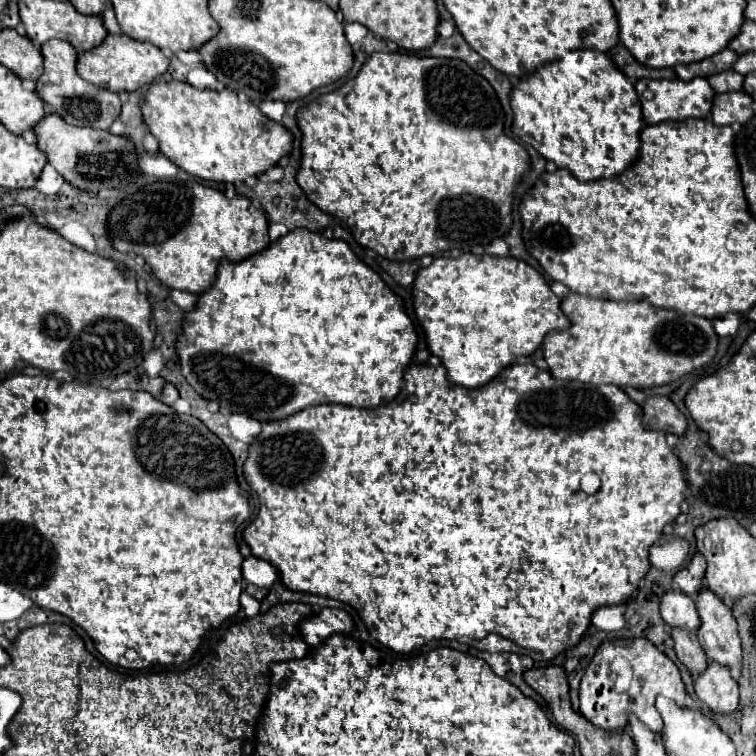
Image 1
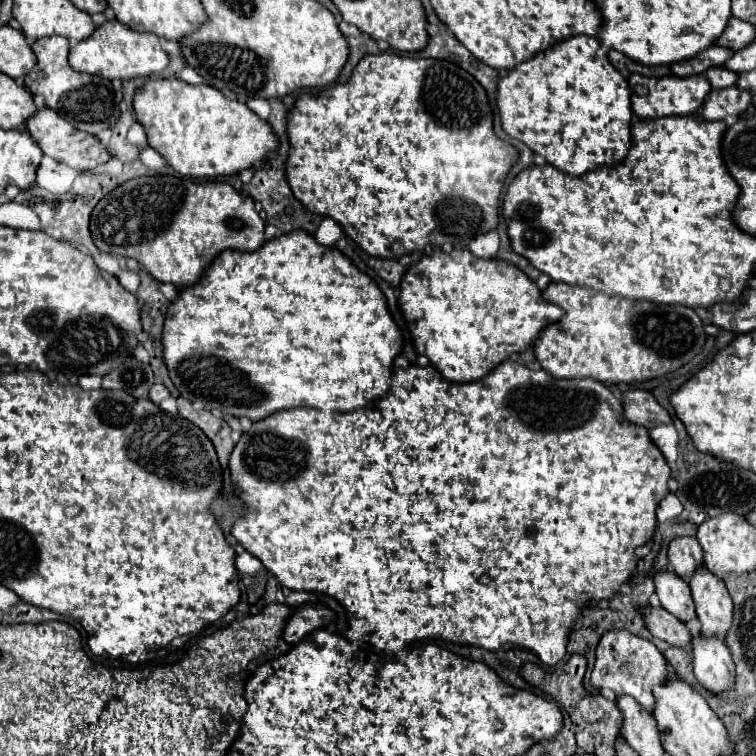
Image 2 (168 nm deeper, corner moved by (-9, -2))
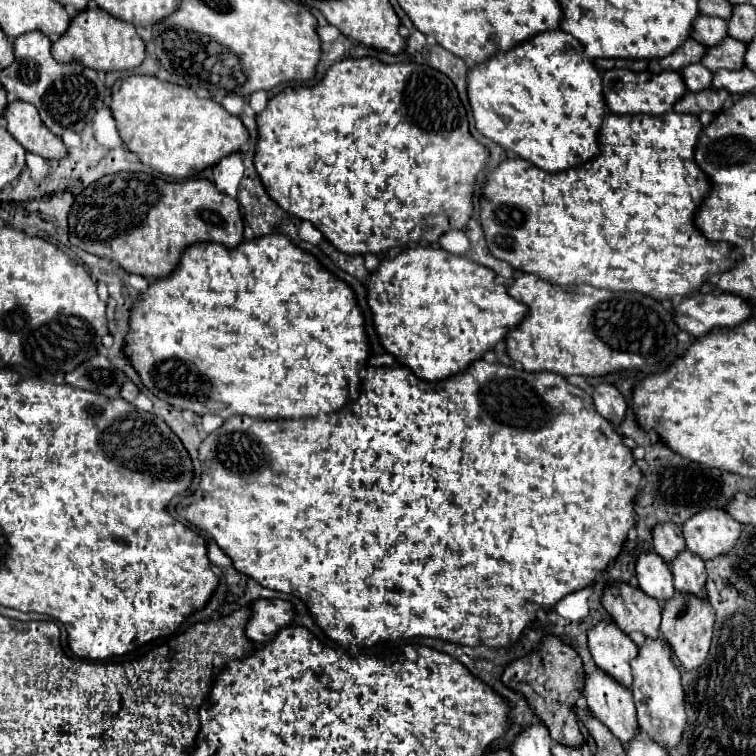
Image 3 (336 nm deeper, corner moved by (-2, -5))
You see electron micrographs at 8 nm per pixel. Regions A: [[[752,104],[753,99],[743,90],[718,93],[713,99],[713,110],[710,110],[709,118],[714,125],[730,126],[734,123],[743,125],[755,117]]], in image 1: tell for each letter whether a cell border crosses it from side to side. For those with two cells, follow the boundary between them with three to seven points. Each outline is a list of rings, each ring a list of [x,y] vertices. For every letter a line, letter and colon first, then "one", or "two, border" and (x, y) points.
A: one

